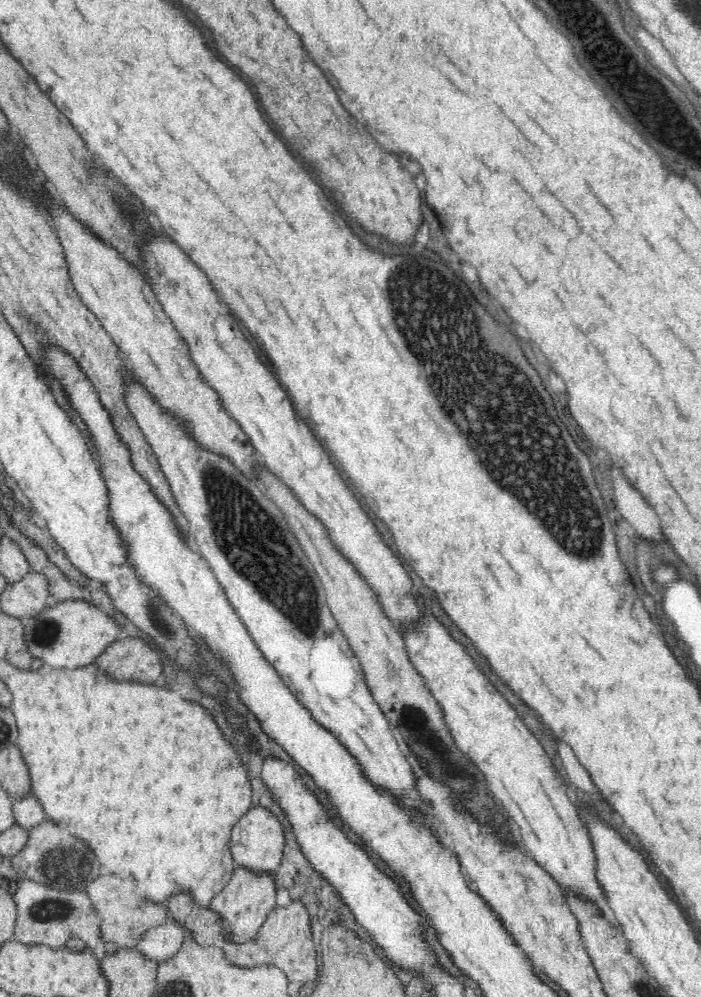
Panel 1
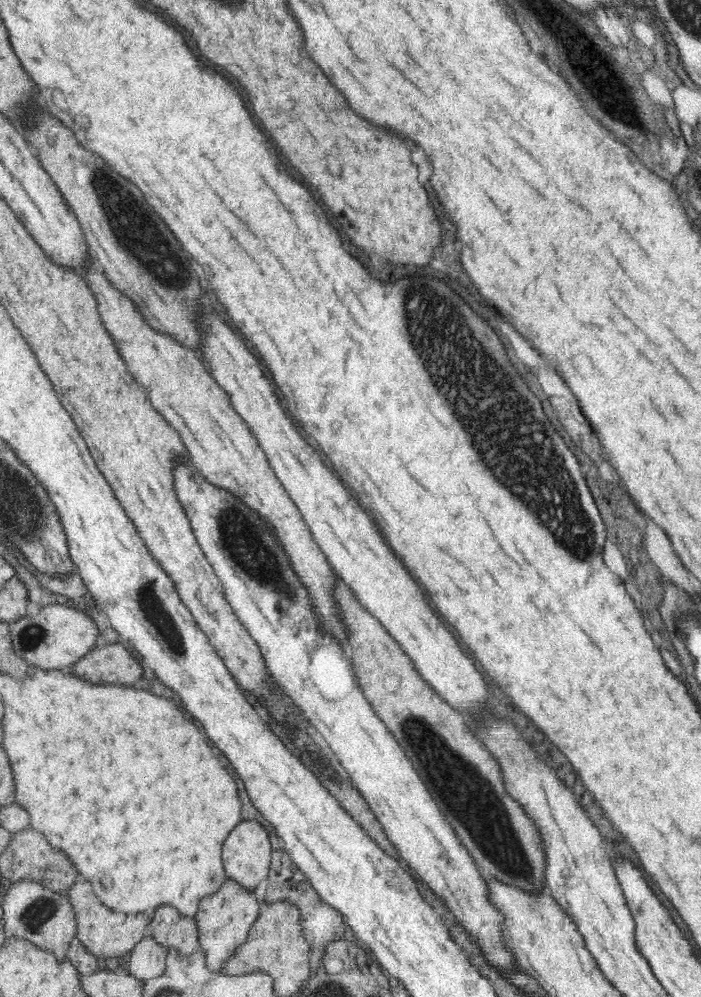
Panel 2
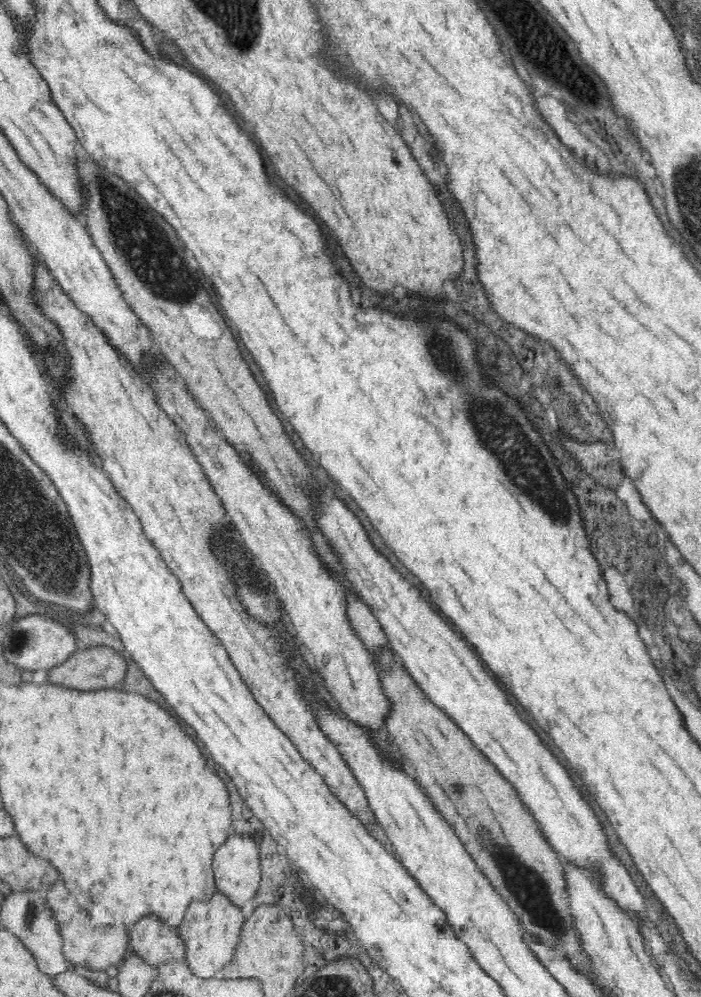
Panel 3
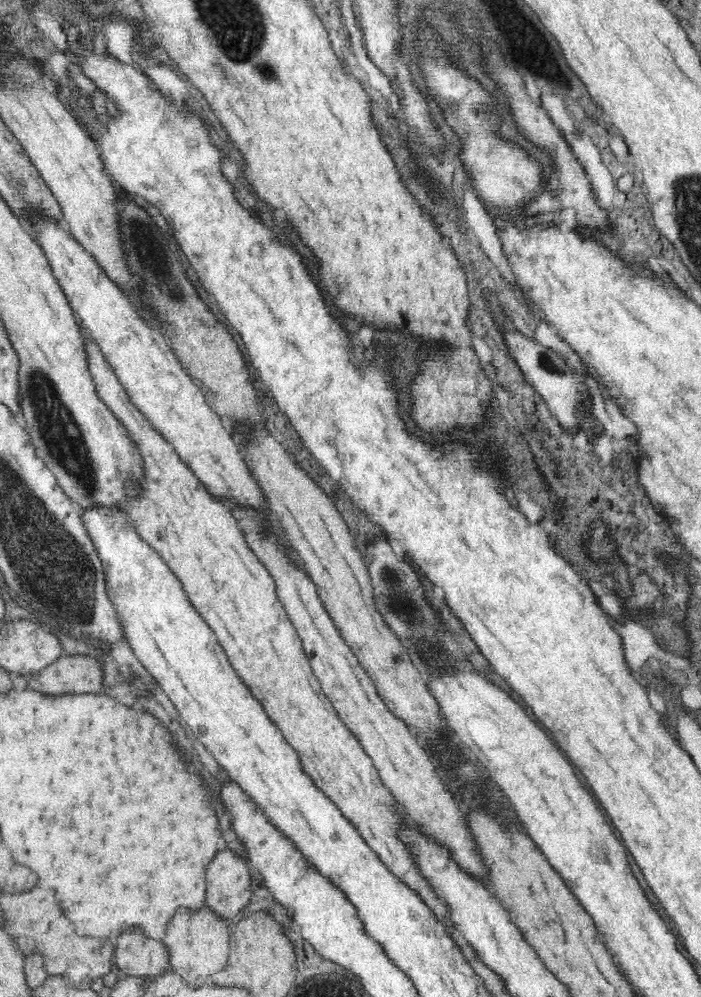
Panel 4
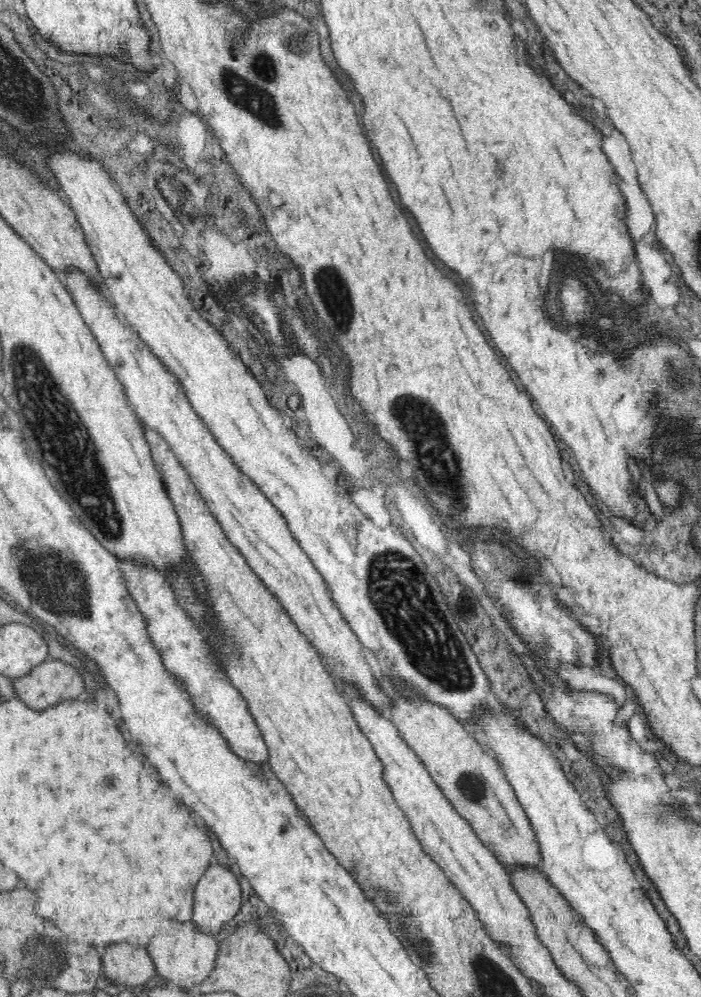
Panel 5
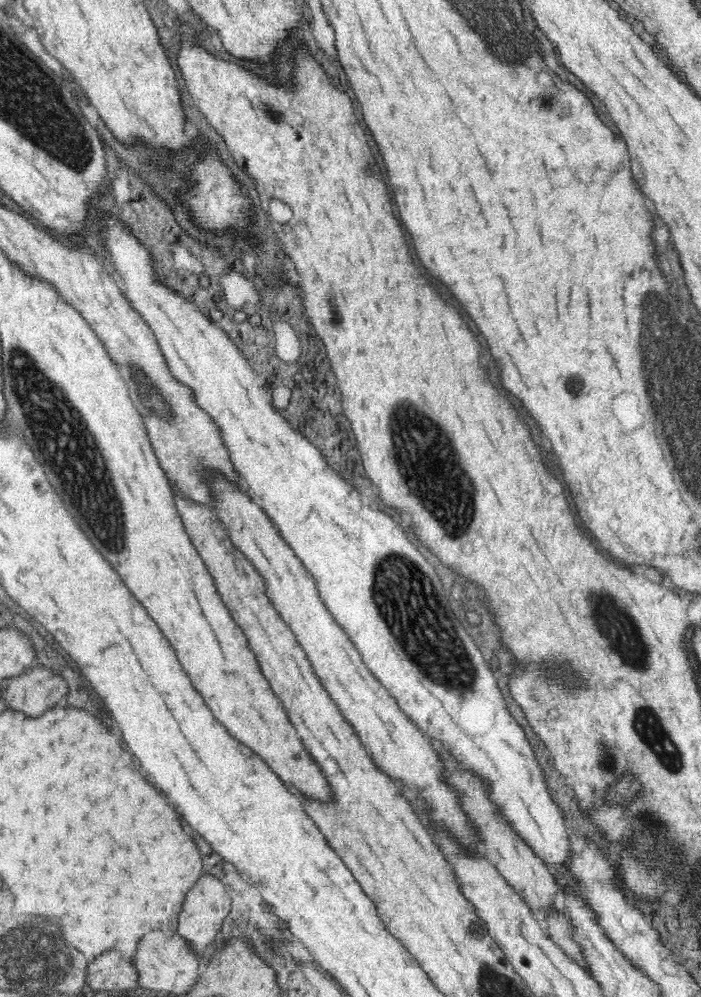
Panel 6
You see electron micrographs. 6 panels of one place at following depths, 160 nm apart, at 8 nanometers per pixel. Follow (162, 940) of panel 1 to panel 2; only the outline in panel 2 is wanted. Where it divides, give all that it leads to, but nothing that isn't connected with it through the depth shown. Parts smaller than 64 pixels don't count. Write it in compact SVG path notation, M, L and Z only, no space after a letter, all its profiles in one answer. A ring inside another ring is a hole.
M150 930L145 937L125 957L125 967L130 975L147 981L165 974L168 947L154 941Z

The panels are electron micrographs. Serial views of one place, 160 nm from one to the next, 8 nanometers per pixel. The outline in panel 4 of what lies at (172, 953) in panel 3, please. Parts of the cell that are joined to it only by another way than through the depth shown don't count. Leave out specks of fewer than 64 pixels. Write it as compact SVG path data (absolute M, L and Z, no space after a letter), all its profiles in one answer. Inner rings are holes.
M130 929L118 936L114 941L114 962L118 964L120 976L132 975L151 979L170 971L168 951L164 947L164 941L153 939L142 933L142 929Z

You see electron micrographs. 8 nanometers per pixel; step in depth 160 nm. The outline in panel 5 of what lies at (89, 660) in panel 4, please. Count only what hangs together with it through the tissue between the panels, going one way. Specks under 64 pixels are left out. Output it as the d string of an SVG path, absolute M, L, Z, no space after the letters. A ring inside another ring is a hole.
M52 658L34 666L27 675L13 679L13 687L21 702L33 710L42 711L64 701L85 697L86 684L74 666Z

